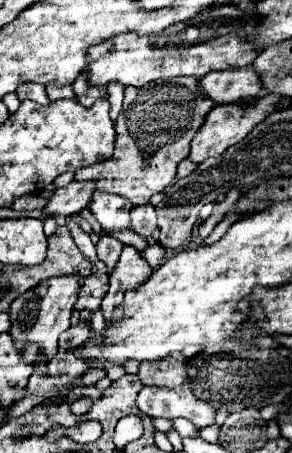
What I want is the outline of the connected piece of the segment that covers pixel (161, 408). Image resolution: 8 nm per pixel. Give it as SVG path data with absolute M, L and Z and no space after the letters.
M180 385L174 389L158 389L158 387L144 387L138 393L138 407L148 417L164 417L176 419L184 417L196 425L196 429L204 429L214 425L216 409L198 399L190 385Z

